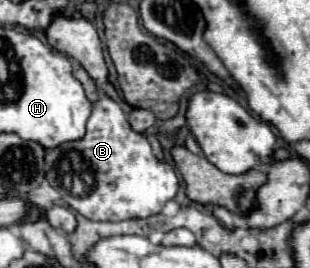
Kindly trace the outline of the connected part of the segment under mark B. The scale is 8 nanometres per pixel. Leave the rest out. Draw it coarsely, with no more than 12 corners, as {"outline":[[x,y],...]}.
{"outline":[[106,93],[46,181],[92,221],[152,217],[174,169]]}

